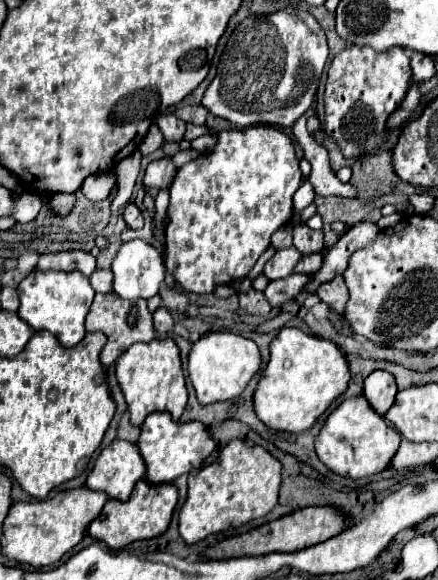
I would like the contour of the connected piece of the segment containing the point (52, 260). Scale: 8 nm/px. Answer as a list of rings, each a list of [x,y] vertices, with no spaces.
[[[69,250],[69,252],[57,252],[57,254],[43,254],[37,264],[39,270],[79,270],[87,276],[95,272],[95,256],[83,250]]]

